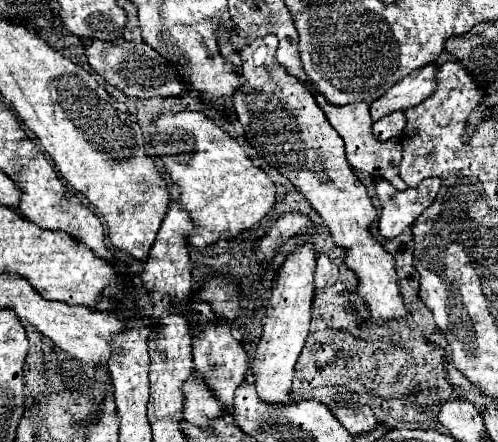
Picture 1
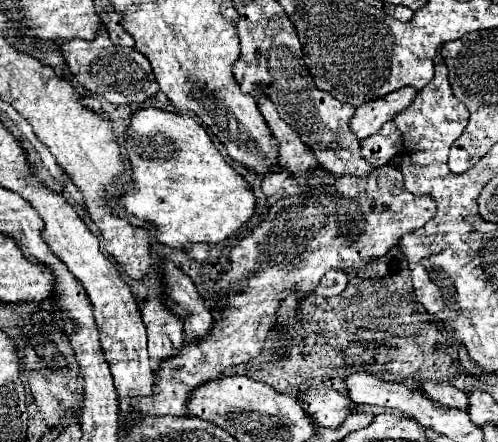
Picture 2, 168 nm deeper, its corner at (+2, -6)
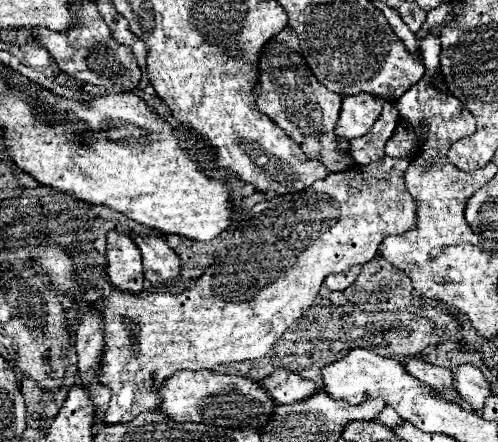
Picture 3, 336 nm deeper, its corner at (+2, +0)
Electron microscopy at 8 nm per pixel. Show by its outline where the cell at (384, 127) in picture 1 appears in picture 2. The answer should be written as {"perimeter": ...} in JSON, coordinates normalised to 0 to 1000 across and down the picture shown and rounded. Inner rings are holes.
{"perimeter":[[[791,276],[771,281],[763,299],[727,317],[727,348],[755,380],[779,371],[803,344],[807,344],[807,303]]]}

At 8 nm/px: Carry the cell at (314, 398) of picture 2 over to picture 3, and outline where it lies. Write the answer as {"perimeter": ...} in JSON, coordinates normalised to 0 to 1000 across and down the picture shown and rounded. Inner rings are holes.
{"perimeter":[[[574,833],[550,837],[542,851],[522,860],[522,873],[542,891],[542,900],[554,914],[586,914],[586,910],[610,905],[610,900],[627,896],[631,882],[639,882],[631,864],[622,864],[622,860],[606,855],[602,846],[590,846]]]}

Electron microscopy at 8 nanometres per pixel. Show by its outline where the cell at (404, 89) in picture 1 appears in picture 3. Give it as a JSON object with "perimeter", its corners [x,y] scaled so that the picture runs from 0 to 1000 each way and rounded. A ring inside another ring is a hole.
{"perimeter":[[[711,213],[687,222],[683,267],[675,276],[675,308],[687,312],[719,312],[731,308],[747,281],[755,276],[755,262],[763,258],[763,244],[775,226],[755,226],[743,213]]]}

